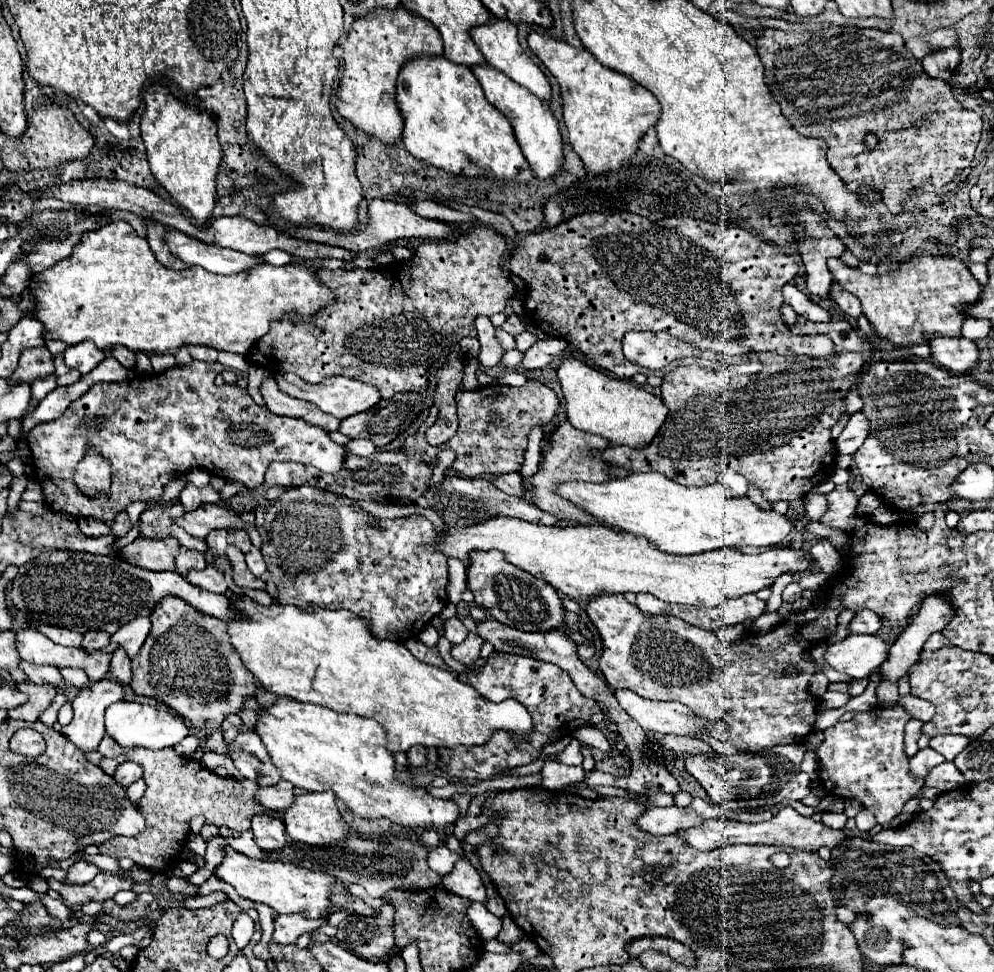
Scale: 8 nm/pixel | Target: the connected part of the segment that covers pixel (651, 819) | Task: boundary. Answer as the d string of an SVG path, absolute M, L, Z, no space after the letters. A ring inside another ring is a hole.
M651 808L639 820L639 828L649 834L677 834L679 830L701 826L705 820L693 808Z

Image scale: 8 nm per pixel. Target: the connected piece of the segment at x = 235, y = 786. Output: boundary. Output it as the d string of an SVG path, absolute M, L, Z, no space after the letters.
M105 736L99 744L99 754L105 758L127 756L129 760L143 766L143 780L147 784L145 794L137 802L139 812L145 818L145 830L133 838L115 836L99 846L99 852L111 858L131 858L137 866L153 870L153 872L167 872L173 870L181 862L183 848L189 836L189 822L193 816L205 816L207 824L226 826L243 833L251 828L251 818L255 814L271 814L283 818L281 812L267 810L255 802L255 790L259 788L251 780L235 780L235 778L221 778L215 772L207 770L195 758L179 756L173 748L163 750L145 750L145 748L121 748L111 736Z

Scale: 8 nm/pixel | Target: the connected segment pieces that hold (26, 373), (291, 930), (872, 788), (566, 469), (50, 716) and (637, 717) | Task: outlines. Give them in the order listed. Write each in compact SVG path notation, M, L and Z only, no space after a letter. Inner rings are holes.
M35 348L35 350L23 350L19 368L11 376L9 382L33 382L39 376L47 376L49 372L55 372L53 360L47 348Z
M291 914L291 916L277 916L275 918L275 932L273 932L273 942L279 942L283 946L293 944L301 934L313 932L319 926L323 926L325 920L307 920L301 914Z
M893 706L857 712L849 722L837 722L827 728L825 740L817 748L823 788L833 796L857 798L875 814L881 826L887 826L923 786L921 780L913 780L907 772L909 758L903 750L903 728L909 720L911 716L901 706Z
M563 422L557 426L557 430L553 432L551 444L543 448L543 466L541 470L531 478L531 484L535 488L535 492L527 492L525 490L525 498L531 500L533 504L537 504L541 510L547 510L549 514L555 514L557 518L561 520L577 520L581 524L595 524L597 520L589 514L585 514L583 510L575 508L571 502L559 498L555 494L555 488L561 484L561 482L607 482L609 480L609 474L607 474L607 464L599 458L601 450L605 450L609 446L609 442L605 438L599 438L599 436L591 436L587 432L581 432L581 430L575 430L569 422ZM589 450L595 450L597 454L589 454Z
M59 690L57 696L55 696L55 700L53 700L51 706L49 706L41 716L39 716L39 720L41 720L45 726L51 728L51 726L57 722L57 712L59 712L59 708L61 708L63 704L65 704L65 694Z
M615 690L621 708L645 730L661 734L703 734L703 720L679 702L653 702L631 690Z

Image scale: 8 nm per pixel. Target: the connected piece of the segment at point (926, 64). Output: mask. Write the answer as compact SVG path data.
M957 48L935 50L923 58L923 68L931 78L941 78L945 82L951 82L959 60L961 60L961 52Z

